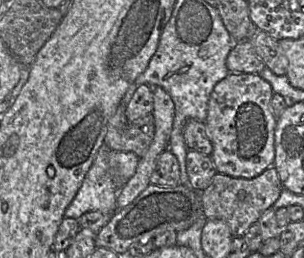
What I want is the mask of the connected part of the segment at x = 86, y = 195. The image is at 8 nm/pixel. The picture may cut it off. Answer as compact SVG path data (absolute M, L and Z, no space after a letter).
M103 143L88 170L77 194L65 210L64 217L80 218L90 211L114 214L117 207L118 187L111 175L109 154L111 148Z

